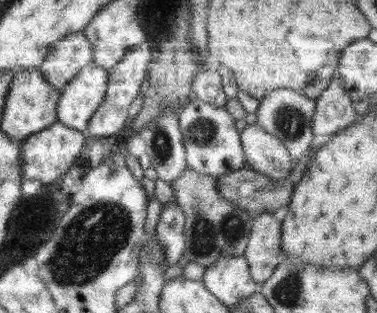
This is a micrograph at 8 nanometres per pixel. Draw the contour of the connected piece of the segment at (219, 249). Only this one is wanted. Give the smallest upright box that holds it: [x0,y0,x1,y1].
[172,167,252,267]

